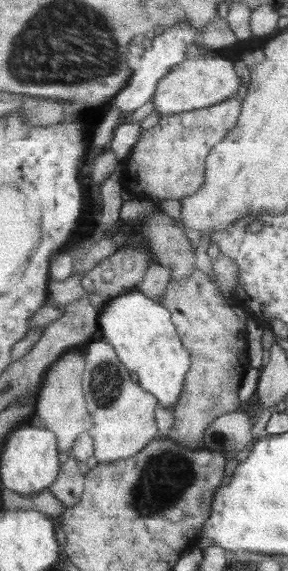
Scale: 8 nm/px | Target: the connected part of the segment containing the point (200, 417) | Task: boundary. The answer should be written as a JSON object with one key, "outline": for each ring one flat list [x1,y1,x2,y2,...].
{"outline":[[196,269,196,272,194,272,194,274,192,274,192,276,190,276,188,279,171,281,169,285,167,285,165,297,162,297,161,299,162,305,166,306,166,309,170,310,171,316,173,317,173,322,177,325,178,335,180,335,182,343,184,343,184,346,190,352,192,360,190,371,186,374,185,389,182,392,181,400,174,407,175,422,173,428,170,430,169,437,175,442,178,442,180,445,193,447,193,449,198,449,199,447,204,446,206,430,210,427,210,425,212,425,212,422,217,417,220,417,225,413,239,411,238,407,240,407,240,397,238,397,238,389,240,389,240,383,242,383,244,373,250,369,250,357,248,357,248,352,246,352,246,349,248,348,246,322,242,321,242,319,238,317,238,313,232,309,232,303,228,301,225,294,221,291,217,279,215,280,216,282,212,282,212,279,210,279,210,277,208,277,204,271]]}

